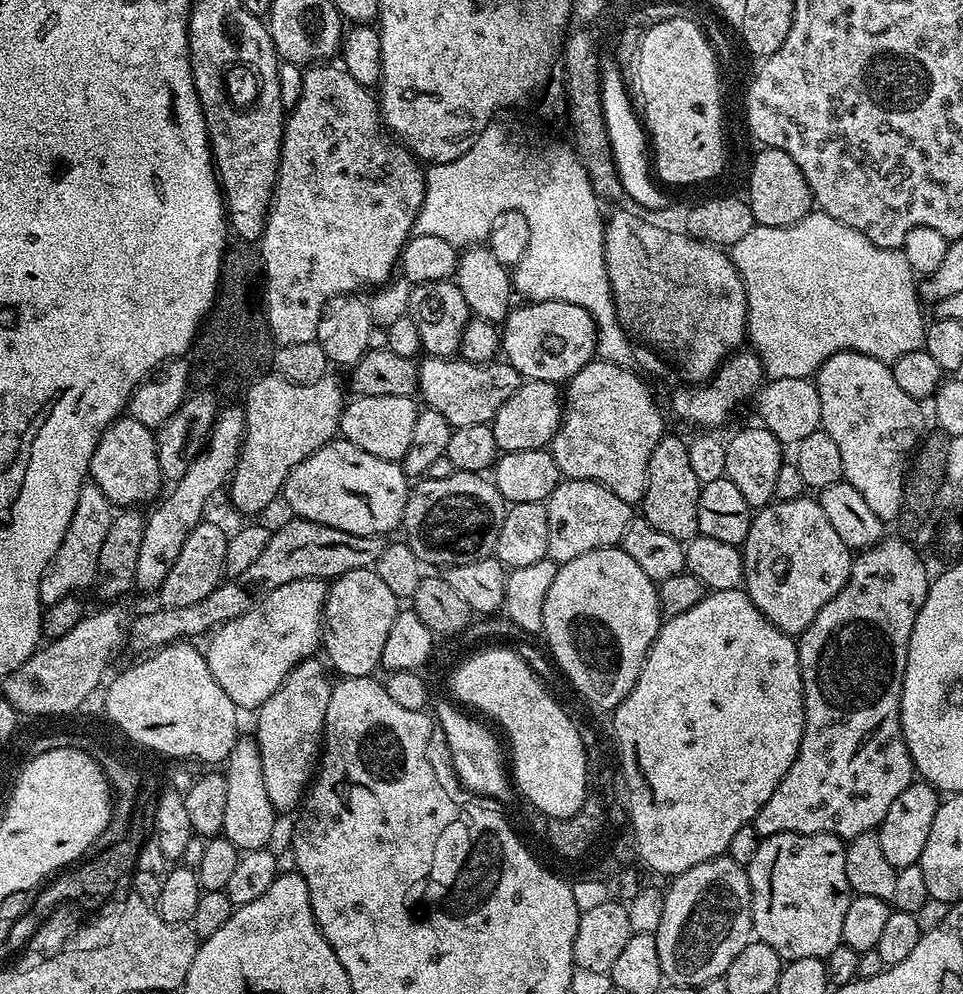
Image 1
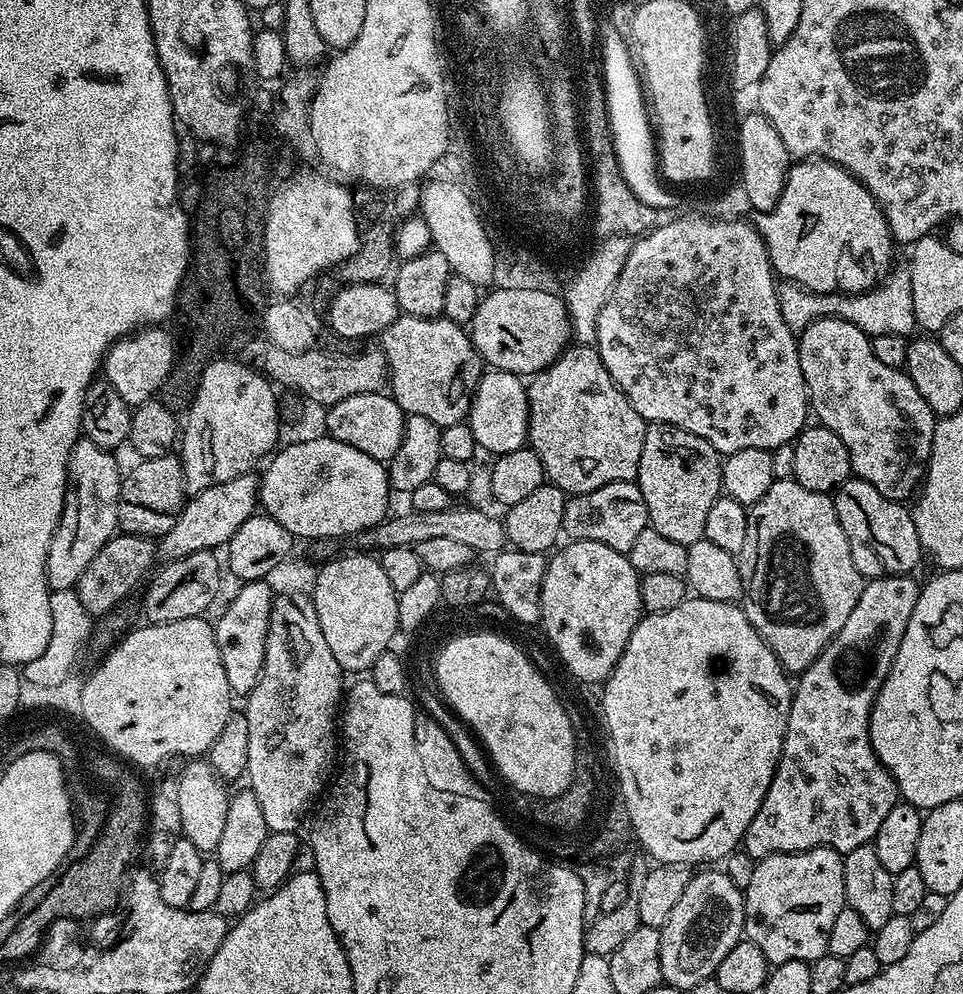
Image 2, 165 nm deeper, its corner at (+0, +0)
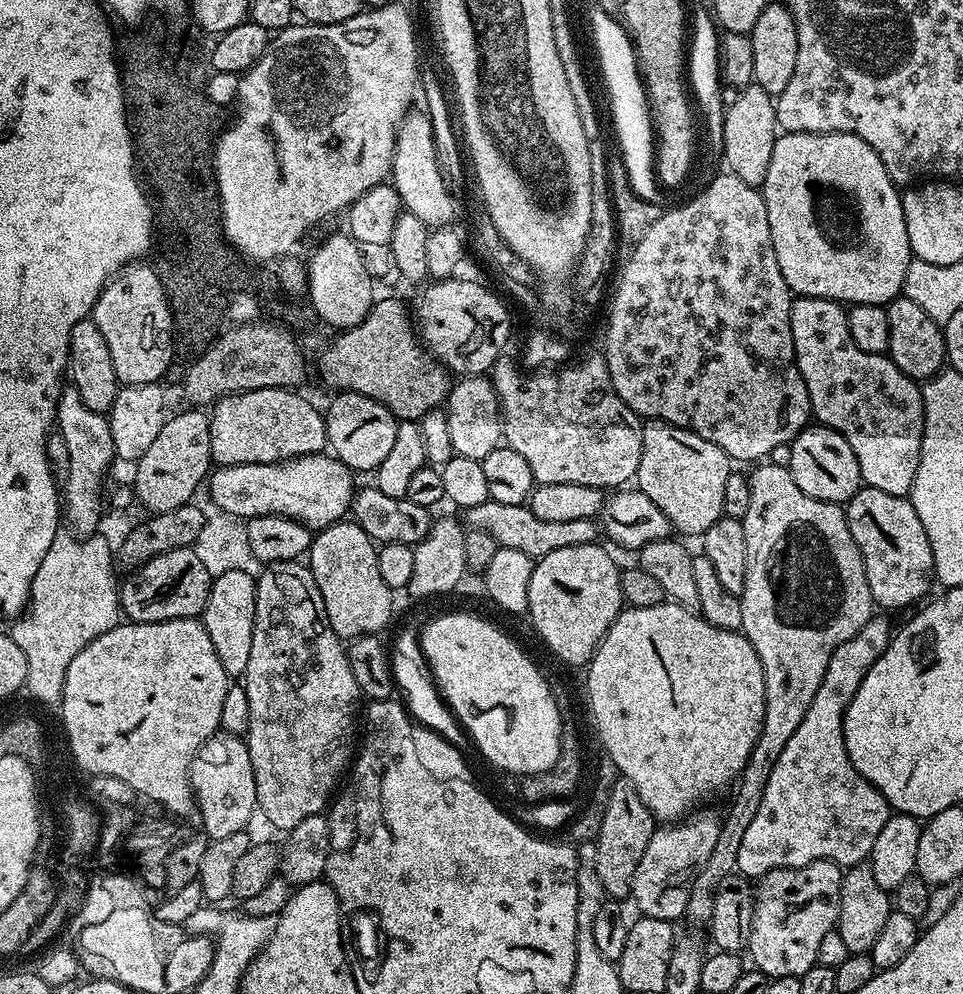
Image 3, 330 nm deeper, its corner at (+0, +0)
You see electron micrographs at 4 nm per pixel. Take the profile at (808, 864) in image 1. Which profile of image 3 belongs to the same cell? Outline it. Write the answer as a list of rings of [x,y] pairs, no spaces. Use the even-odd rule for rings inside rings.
[[[832,860],[810,862],[801,868],[775,868],[755,885],[753,924],[746,947],[755,971],[769,978],[799,977],[817,964],[818,945],[837,927],[844,872]]]

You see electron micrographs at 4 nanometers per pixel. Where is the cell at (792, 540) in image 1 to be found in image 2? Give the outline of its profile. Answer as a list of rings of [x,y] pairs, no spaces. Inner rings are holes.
[[[794,478],[776,479],[760,501],[748,508],[746,542],[738,559],[746,618],[774,650],[785,672],[805,672],[842,630],[866,583],[854,566],[832,496],[806,490]]]

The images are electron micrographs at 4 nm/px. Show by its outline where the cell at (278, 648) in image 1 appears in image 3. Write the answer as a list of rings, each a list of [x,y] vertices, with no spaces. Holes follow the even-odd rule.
[[[227,570],[215,577],[208,601],[202,613],[202,623],[210,642],[214,642],[214,654],[222,662],[229,678],[243,677],[246,662],[250,658],[250,642],[254,634],[254,606],[256,605],[257,577],[242,570]]]

